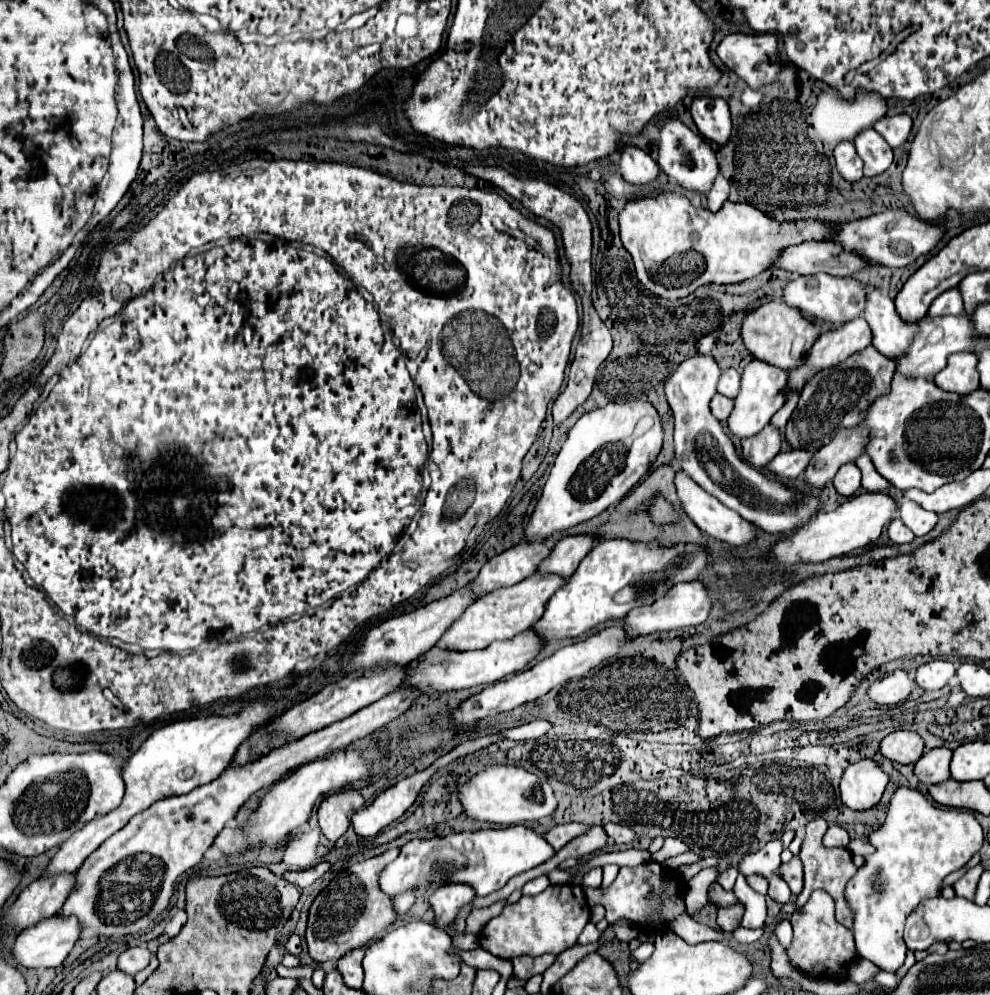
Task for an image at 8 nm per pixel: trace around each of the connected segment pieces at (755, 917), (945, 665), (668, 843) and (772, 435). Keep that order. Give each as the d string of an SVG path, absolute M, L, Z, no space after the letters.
M743 874L737 876L733 886L733 894L745 906L745 914L743 914L741 926L743 928L761 928L765 924L765 914L767 914L765 896L755 892L747 884L746 877Z
M933 660L917 668L915 682L923 690L939 690L955 676L955 666L947 660Z
M666 838L663 847L651 855L652 861L662 863L664 860L675 857L689 850L689 847L679 838Z
M767 424L761 432L743 440L743 458L755 468L765 468L781 448L781 432L773 424Z

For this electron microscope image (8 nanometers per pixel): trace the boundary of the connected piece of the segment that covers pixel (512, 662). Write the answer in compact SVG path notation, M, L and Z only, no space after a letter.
M525 630L517 634L511 640L493 642L485 650L471 650L471 652L447 652L441 648L429 650L419 662L415 662L413 670L409 672L409 678L403 686L417 686L421 692L447 692L447 690L461 690L461 688L473 688L473 686L485 686L499 682L511 674L517 674L527 668L527 664L541 652L545 646L541 640L543 636L537 630Z

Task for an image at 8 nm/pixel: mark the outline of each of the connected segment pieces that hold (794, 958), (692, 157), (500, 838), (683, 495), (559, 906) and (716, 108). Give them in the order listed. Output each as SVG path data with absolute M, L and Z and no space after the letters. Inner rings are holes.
M821 890L813 892L807 904L793 912L791 926L793 926L793 940L787 948L787 958L789 964L797 966L807 976L837 978L849 968L851 962L859 958L853 942L853 932L835 920L833 898L827 892Z
M673 118L667 120L661 128L661 138L659 138L659 158L657 158L661 170L673 178L675 182L679 182L679 186L683 186L685 190L693 190L693 192L701 192L707 194L719 174L719 166L715 160L715 154L711 150L711 146L697 134L693 134L681 120Z
M509 826L509 828L487 828L479 832L459 832L443 838L423 838L409 840L399 848L399 856L387 864L379 874L379 888L389 898L399 896L405 890L435 890L439 888L439 878L449 882L469 884L477 896L487 896L495 890L501 890L513 876L531 870L549 858L553 858L555 850L551 844L537 832L525 826ZM439 866L451 866L449 872L439 874Z
M679 472L679 474L677 474L675 486L677 486L677 496L679 496L681 504L683 504L685 514L695 522L695 526L697 526L703 534L707 534L707 536L711 536L711 538L715 538L715 540L719 540L719 542L725 542L725 544L729 544L729 546L745 546L745 544L749 544L749 542L753 542L753 540L757 538L757 534L759 534L757 526L753 526L751 522L743 520L737 512L725 508L717 498L713 498L713 496L707 494L699 484L695 484L685 472Z
M549 886L537 896L521 896L519 902L507 904L503 912L491 918L481 930L479 944L483 950L501 958L515 958L523 954L541 956L545 952L559 954L577 942L577 936L589 922L589 914L591 908L585 900L581 886Z
M695 98L691 106L691 116L699 132L707 140L719 146L725 146L729 142L733 124L731 124L729 106L723 98Z

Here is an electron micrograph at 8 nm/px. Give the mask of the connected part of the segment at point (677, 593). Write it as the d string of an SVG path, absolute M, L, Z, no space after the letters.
M693 580L693 582L681 582L675 584L667 596L663 596L661 600L657 600L651 606L645 608L635 608L633 612L629 612L629 616L625 616L621 622L621 626L627 630L629 638L635 636L645 636L645 634L653 634L653 632L661 632L661 630L675 630L675 628L685 628L685 626L699 626L707 620L709 612L711 612L711 598L707 596L707 588L703 582Z

